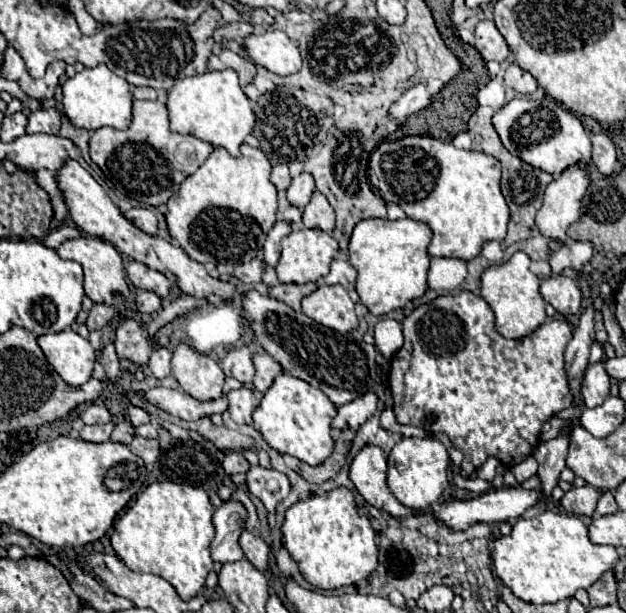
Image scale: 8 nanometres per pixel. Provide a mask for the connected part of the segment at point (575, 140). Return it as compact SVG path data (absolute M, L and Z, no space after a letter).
M551 97L541 101L511 99L493 115L493 127L511 155L551 175L559 175L569 163L587 163L591 159L591 141L583 123Z

